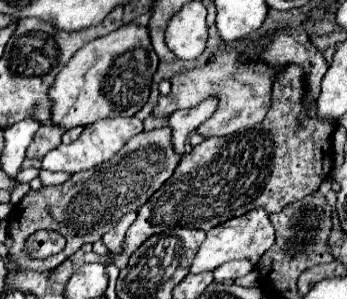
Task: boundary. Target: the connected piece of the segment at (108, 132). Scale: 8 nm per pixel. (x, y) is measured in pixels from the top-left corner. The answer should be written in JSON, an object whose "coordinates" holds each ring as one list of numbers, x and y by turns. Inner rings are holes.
{"coordinates":[[130,116,130,118,106,118,106,120,98,120,90,126,84,128,84,132,80,134,78,140,74,140,72,144,64,146,60,144,58,148,54,148,52,152,48,152,44,158,42,158,42,168,44,170,52,170,52,172,68,172,68,174,74,174,74,172,82,172,82,170,88,170,96,164,102,164,106,162,108,158,112,158,132,136,140,134,142,132,142,120,138,120,136,116]]}

